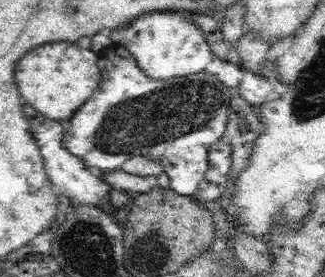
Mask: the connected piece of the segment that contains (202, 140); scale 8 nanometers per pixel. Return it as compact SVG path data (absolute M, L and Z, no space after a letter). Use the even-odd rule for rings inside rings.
M112 42L99 53L100 82L93 95L70 117L64 145L98 173L122 169L123 163L135 155L146 156L163 164L170 177L170 187L178 194L197 191L208 168L211 145L222 139L228 122L231 92L217 76L203 70L185 77L155 79L147 77L137 65L134 55L118 42Z

